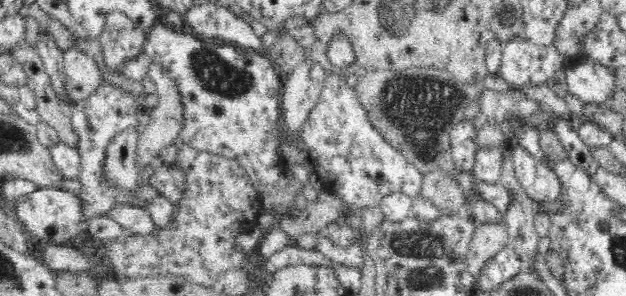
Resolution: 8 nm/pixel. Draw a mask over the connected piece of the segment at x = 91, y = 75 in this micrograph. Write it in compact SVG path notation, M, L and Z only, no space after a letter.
M76 47L69 48L63 52L63 68L66 75L66 88L71 99L80 101L101 83L104 82L96 60L80 52Z

